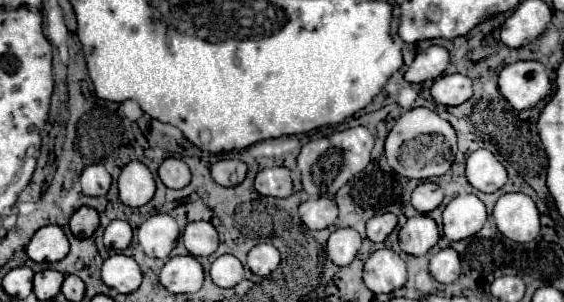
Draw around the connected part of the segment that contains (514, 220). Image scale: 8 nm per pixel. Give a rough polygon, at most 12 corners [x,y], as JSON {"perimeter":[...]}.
{"perimeter":[[502,194],[492,214],[514,242],[540,232],[536,204],[526,194]]}

